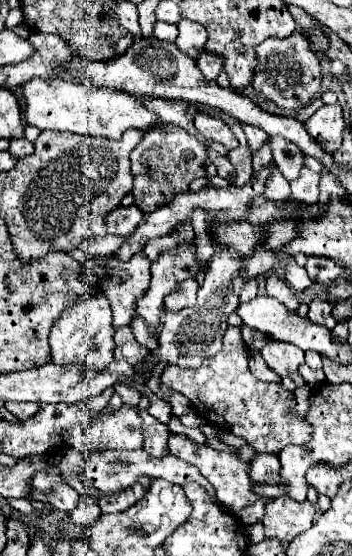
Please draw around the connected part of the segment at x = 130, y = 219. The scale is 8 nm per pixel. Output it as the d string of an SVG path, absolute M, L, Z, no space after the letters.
M132 204L132 206L118 206L116 210L112 210L108 214L108 220L106 220L108 234L128 236L128 234L134 232L134 226L138 226L138 222L142 222L142 218L146 218L146 212L138 210L136 204Z

